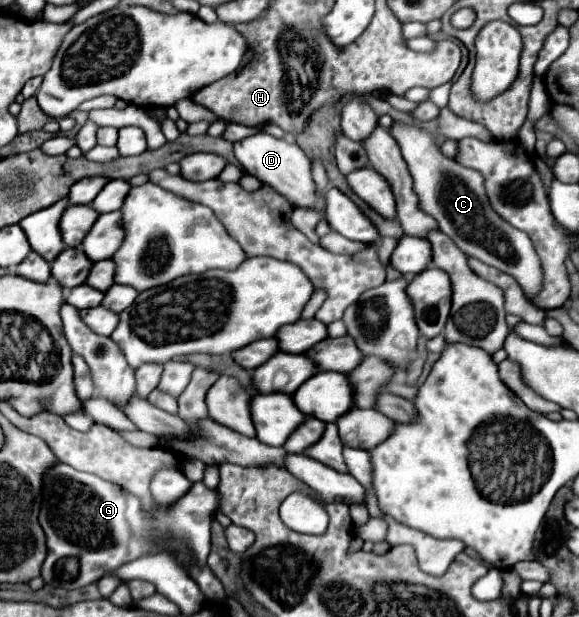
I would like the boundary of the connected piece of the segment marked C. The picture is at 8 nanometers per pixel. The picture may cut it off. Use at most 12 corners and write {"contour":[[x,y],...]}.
{"contour":[[393,124],[423,210],[533,298],[541,262],[491,210],[477,170]]}

